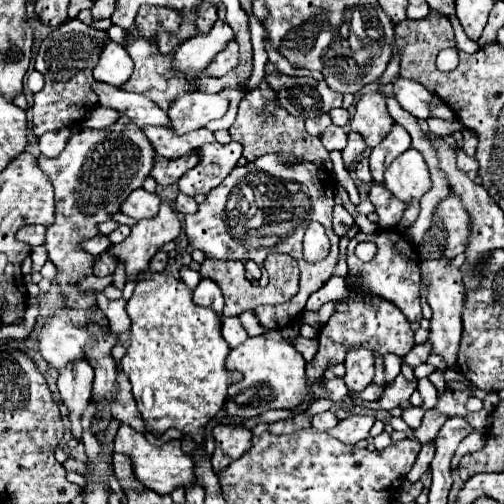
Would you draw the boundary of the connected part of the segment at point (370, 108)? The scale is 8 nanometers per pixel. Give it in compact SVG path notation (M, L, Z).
M372 91L360 97L356 113L350 119L350 129L364 137L366 147L376 147L388 135L392 123L394 119L386 109L384 95L380 91Z

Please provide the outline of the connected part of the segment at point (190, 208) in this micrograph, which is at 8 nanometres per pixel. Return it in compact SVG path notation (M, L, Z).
M178 193L176 197L176 211L180 213L196 213L198 203L194 201L194 197L186 197L184 193Z

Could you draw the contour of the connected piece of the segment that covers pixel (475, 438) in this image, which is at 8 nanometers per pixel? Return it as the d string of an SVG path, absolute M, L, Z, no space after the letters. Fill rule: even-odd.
M473 431L466 436L459 444L452 460L451 468L457 468L462 457L468 453L479 451L486 443L486 436Z

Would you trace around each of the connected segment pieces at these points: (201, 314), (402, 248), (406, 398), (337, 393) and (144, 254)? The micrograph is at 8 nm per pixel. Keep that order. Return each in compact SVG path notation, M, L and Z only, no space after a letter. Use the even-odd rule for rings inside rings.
M152 273L150 277L138 281L136 291L126 305L126 311L132 319L132 329L128 339L130 345L126 347L126 355L120 361L120 369L132 385L132 395L142 413L146 431L162 435L170 427L174 427L190 435L196 443L202 443L204 427L222 409L226 401L226 389L232 383L232 373L224 365L230 347L220 335L220 317L212 309L196 305L192 301L192 293L182 281L164 277L162 273ZM144 397L152 397L152 401L146 403Z
M392 229L392 231L378 231L374 235L360 233L354 239L350 239L350 245L348 245L348 277L350 277L350 281L348 281L350 291L370 293L370 295L382 297L386 301L392 301L406 315L408 321L423 319L422 309L420 309L421 275L420 267L418 267L418 253L408 243L406 235ZM362 241L372 241L378 247L378 253L370 263L364 263L354 255L354 247Z
M398 375L394 379L392 385L384 387L384 393L380 397L380 401L368 402L360 398L353 398L354 404L366 406L369 409L386 410L402 409L402 407L410 407L410 395L416 389L416 381L406 381L402 375Z
M334 377L332 381L324 381L324 389L328 393L328 399L332 399L334 403L340 403L348 395L348 387L340 377Z
M162 197L160 211L156 213L156 217L136 221L128 239L124 239L120 245L112 245L110 253L126 263L128 275L138 275L140 271L148 269L148 263L160 245L174 241L180 235L182 219L172 209L168 199Z

